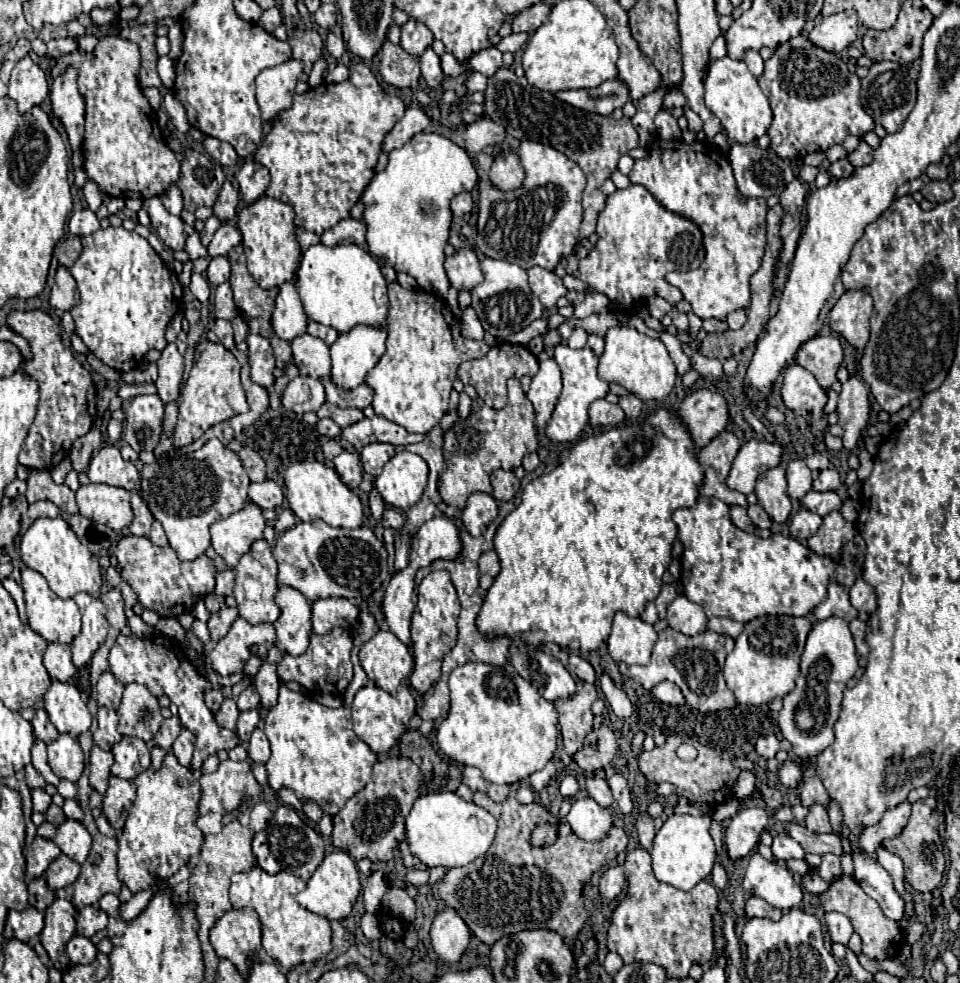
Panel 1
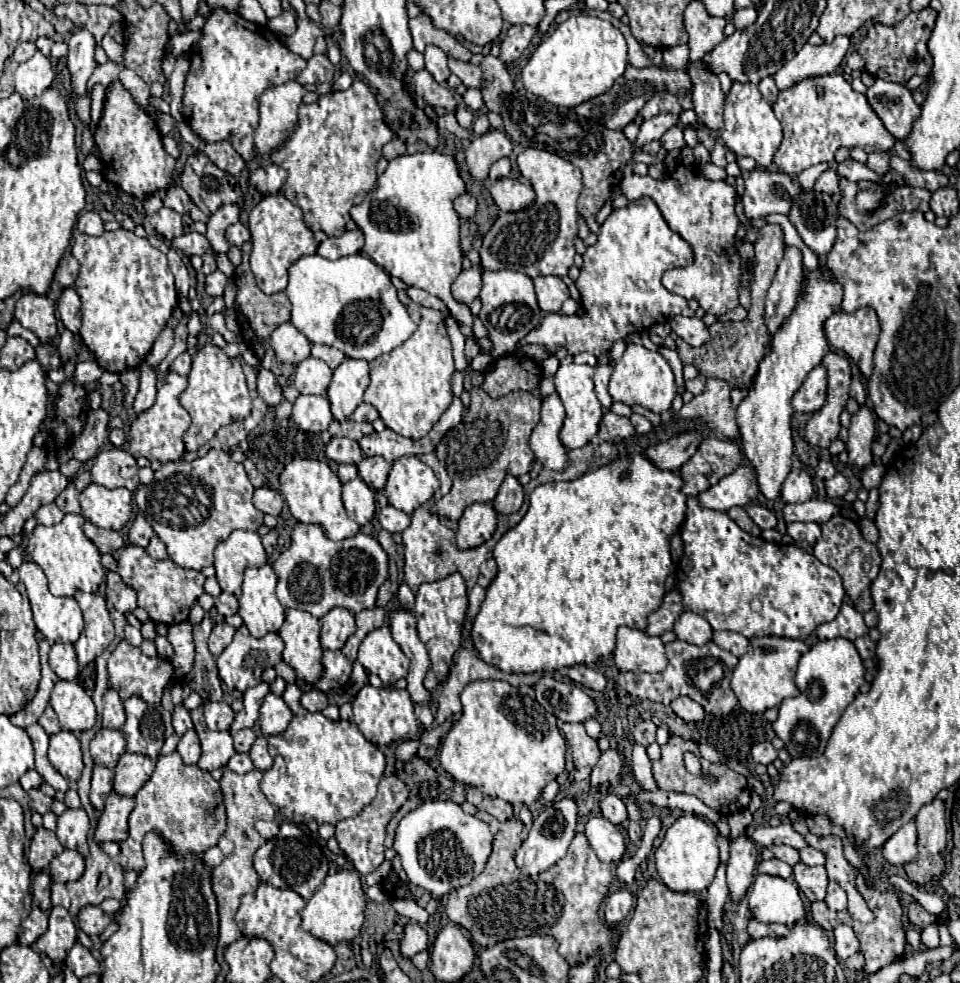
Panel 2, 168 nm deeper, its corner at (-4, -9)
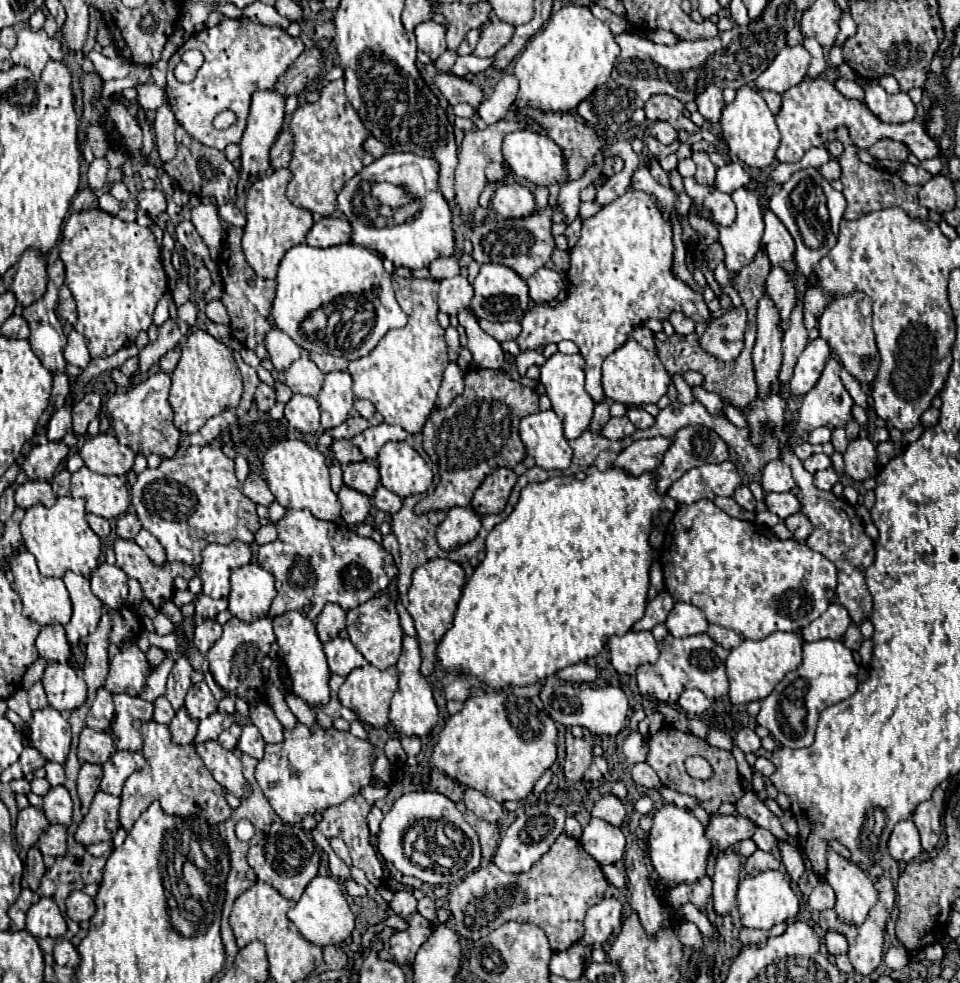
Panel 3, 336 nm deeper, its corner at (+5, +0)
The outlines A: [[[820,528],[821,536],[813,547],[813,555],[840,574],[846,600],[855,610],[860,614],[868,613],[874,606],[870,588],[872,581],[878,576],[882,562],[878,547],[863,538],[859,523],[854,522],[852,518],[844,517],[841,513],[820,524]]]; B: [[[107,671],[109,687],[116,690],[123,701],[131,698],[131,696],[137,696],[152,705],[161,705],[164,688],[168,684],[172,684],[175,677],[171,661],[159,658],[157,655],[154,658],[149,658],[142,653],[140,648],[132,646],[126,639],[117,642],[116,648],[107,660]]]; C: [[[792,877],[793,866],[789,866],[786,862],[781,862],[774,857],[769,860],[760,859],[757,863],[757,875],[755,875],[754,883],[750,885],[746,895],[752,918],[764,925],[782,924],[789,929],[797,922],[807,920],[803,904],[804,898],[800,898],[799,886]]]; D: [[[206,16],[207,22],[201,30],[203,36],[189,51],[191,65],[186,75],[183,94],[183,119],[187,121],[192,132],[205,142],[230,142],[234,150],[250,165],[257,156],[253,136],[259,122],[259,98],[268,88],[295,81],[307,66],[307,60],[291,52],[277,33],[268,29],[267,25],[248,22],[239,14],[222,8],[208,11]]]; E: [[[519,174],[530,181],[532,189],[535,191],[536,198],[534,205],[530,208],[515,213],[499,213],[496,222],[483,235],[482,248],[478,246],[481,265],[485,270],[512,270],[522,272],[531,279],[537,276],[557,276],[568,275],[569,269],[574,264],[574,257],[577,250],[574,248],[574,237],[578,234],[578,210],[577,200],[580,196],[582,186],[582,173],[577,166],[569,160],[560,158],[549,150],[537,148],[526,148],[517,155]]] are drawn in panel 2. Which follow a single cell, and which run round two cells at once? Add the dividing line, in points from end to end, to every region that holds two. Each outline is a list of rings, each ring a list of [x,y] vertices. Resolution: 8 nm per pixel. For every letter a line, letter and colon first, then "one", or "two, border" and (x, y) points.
A: one
B: one
C: two, border (757, 873), (768, 873), (770, 875), (791, 878)
D: one
E: one

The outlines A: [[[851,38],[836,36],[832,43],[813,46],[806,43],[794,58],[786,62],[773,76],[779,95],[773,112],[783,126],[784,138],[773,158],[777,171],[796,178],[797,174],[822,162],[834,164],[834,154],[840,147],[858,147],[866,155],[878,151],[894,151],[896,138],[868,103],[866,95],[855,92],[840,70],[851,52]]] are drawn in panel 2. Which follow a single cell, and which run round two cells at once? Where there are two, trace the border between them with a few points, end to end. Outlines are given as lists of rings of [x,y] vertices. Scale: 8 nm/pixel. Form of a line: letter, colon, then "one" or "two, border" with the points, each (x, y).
A: two, border (838, 71), (826, 75), (807, 77), (791, 87), (779, 91)

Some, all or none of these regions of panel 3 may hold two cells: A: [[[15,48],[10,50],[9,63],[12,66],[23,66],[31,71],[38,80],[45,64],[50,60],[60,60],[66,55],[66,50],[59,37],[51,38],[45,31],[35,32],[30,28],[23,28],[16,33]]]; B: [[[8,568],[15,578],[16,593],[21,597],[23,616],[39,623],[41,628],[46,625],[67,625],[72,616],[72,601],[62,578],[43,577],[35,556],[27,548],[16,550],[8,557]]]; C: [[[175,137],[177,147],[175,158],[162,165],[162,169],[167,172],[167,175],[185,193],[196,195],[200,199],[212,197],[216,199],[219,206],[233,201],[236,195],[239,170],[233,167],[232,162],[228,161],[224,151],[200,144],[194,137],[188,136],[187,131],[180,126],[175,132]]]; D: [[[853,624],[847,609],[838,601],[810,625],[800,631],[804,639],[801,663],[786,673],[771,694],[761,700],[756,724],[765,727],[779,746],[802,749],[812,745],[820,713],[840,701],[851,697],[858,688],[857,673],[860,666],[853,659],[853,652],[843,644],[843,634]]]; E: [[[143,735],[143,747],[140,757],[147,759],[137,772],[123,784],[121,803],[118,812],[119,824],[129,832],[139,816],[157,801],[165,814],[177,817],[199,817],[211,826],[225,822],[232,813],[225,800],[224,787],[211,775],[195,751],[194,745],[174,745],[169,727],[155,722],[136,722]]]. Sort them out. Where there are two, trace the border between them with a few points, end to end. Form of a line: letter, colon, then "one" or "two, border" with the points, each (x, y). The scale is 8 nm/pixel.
A: one
B: one
C: one
D: two, border (841, 640), (839, 638), (826, 637), (804, 642)
E: one

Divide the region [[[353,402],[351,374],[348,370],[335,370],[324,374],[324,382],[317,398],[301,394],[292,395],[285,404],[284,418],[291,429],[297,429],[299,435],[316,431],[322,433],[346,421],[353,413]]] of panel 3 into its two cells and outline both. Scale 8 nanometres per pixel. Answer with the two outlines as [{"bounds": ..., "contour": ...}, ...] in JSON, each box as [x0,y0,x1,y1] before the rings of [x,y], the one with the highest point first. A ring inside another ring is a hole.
[{"bounds":[316,370,354,433],"contour":[[[335,370],[324,374],[324,382],[316,399],[321,408],[320,433],[346,421],[353,413],[354,402],[349,371]]]},{"bounds":[284,394,321,435],"contour":[[[294,394],[284,408],[284,418],[299,435],[320,430],[321,408],[316,397]]]}]

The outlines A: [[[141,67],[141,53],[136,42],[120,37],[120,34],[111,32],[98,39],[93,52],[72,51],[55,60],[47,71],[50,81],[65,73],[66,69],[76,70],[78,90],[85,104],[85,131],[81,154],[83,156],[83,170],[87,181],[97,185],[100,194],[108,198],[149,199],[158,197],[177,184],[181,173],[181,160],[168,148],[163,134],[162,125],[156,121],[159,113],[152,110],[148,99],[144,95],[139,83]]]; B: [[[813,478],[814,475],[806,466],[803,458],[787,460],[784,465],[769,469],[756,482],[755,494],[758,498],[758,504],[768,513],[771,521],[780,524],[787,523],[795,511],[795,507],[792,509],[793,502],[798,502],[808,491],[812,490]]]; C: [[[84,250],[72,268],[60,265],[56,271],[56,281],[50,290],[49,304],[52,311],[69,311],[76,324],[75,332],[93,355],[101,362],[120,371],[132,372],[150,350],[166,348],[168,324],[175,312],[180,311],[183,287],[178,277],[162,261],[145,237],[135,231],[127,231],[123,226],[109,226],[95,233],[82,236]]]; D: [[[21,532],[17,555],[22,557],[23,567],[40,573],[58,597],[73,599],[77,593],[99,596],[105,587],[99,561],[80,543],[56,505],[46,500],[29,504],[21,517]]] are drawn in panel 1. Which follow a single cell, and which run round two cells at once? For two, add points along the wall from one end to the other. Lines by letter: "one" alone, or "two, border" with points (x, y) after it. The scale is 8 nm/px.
A: one
B: two, border (784, 465), (786, 492), (792, 502)
C: two, border (70, 268), (69, 272), (75, 280), (78, 300), (69, 311)
D: two, border (61, 515), (54, 518), (40, 517), (22, 533)

